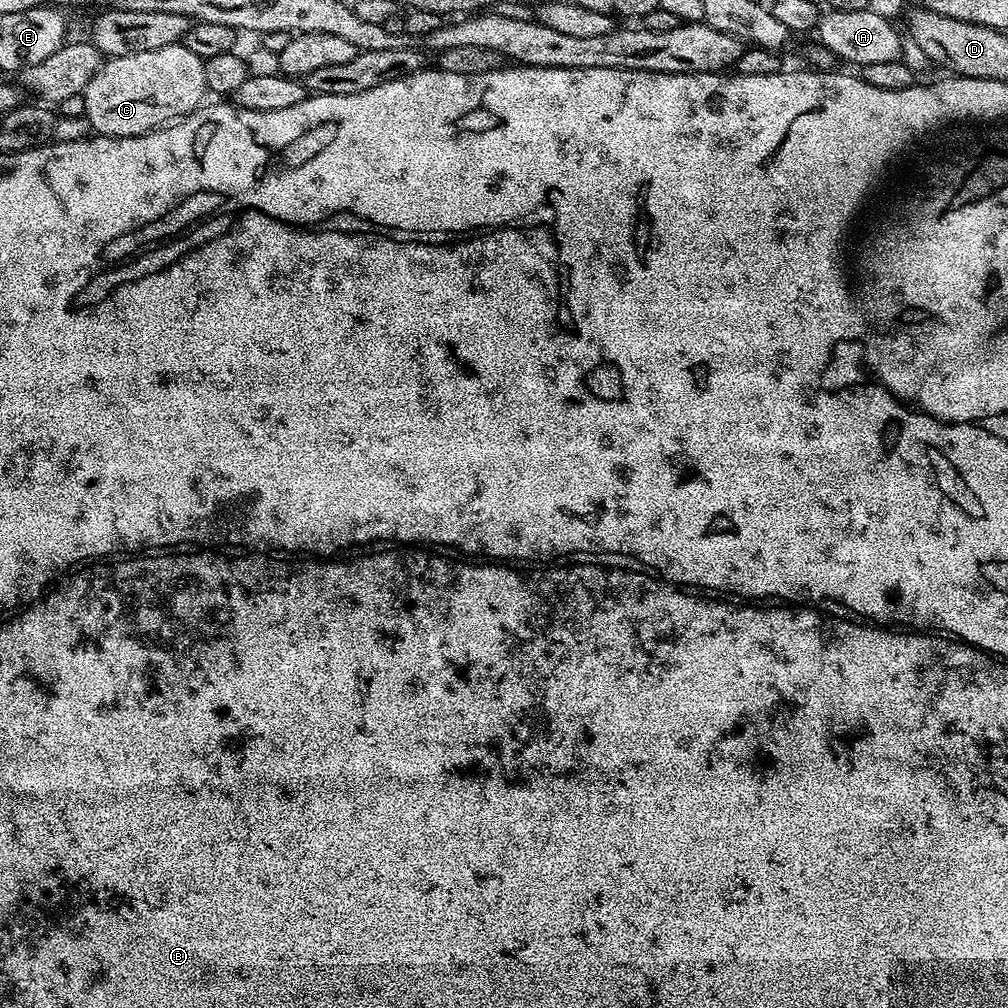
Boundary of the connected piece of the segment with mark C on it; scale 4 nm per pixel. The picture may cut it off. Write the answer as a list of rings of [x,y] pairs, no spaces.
[[[181,42],[162,46],[162,50],[105,59],[84,91],[84,115],[92,123],[93,133],[101,136],[141,136],[195,112],[205,103],[204,96],[204,61]]]

